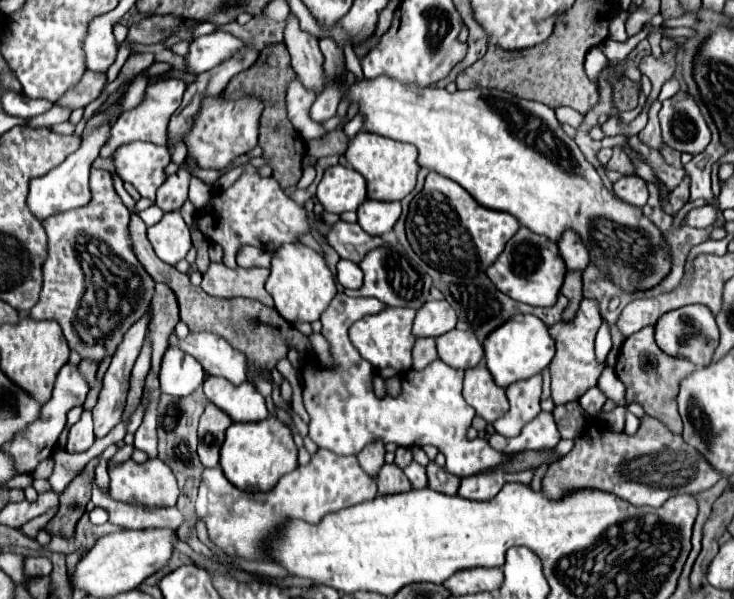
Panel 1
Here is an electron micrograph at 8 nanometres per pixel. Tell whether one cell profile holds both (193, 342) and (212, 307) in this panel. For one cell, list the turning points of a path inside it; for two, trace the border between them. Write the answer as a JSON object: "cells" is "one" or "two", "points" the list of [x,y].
{"cells":"two","points":[[189,331],[200,332],[208,330],[212,331],[212,333],[220,334],[235,349]]}

